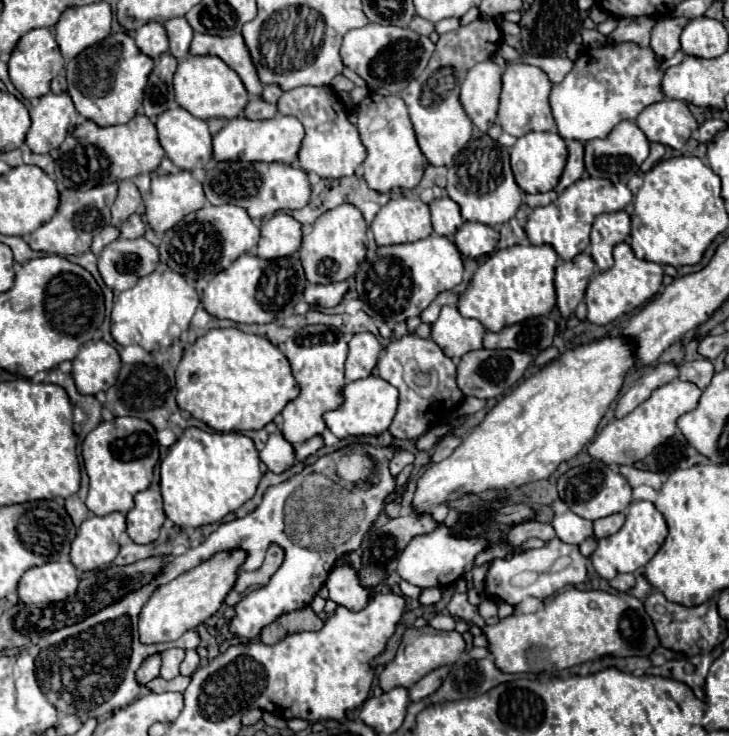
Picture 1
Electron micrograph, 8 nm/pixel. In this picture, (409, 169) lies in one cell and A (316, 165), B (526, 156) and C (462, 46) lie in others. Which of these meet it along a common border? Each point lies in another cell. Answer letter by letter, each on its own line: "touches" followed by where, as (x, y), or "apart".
A: touches (362, 144)
B: apart
C: touches (413, 128)

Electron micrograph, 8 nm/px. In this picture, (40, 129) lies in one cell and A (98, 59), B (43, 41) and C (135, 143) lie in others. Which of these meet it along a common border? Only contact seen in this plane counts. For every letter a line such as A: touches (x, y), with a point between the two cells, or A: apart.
A: touches (74, 104)
B: touches (42, 95)
C: touches (69, 134)

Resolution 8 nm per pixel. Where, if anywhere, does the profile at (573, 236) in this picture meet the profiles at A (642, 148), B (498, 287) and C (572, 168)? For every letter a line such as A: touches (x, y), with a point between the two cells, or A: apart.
A: touches (606, 178)
B: touches (550, 246)
C: touches (572, 183)

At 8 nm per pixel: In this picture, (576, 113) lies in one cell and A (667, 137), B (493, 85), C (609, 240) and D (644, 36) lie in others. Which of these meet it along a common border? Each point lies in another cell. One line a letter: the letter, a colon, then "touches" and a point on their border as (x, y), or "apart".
A: touches (648, 106)
B: apart
C: apart
D: touches (630, 42)

